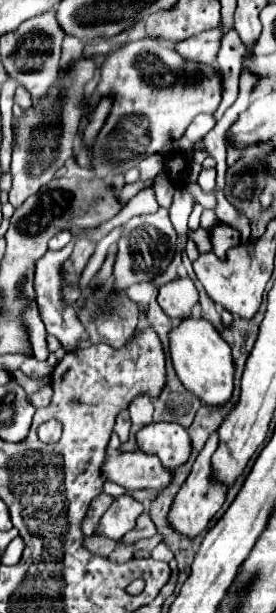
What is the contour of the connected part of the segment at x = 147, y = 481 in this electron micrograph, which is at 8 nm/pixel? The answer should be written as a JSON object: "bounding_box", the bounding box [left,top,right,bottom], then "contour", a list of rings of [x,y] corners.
{"bounding_box":[101,451,171,491],"contour":[[[143,451],[119,453],[113,457],[105,457],[101,465],[101,475],[107,481],[113,481],[127,491],[135,489],[163,489],[167,481],[171,481],[171,473],[163,469],[161,461],[155,455],[147,455]]]}

